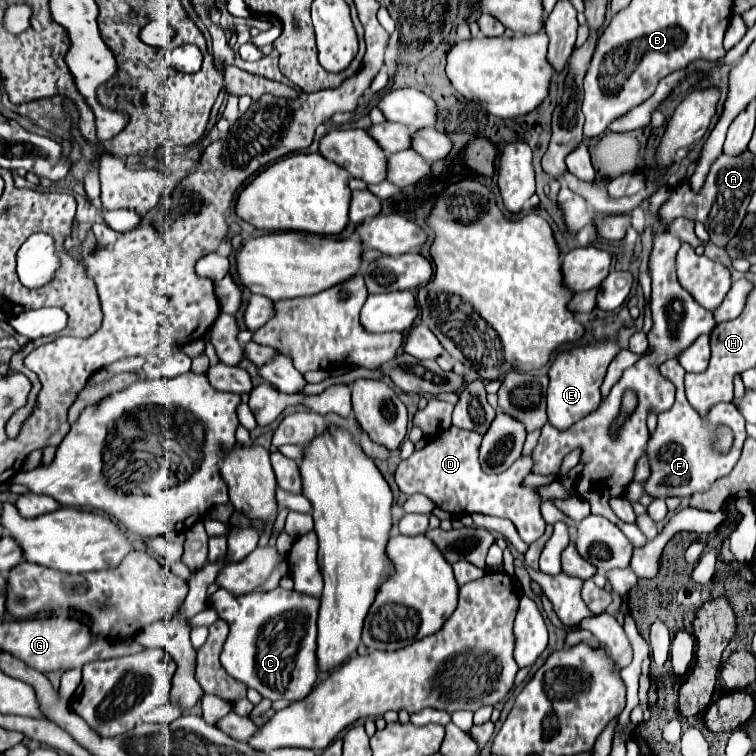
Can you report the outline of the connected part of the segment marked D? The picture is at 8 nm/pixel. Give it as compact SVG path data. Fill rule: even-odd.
M452 426L450 430L438 434L430 440L422 450L416 450L408 460L402 460L396 470L396 484L398 488L410 494L424 494L428 496L438 508L450 514L490 514L498 518L508 518L520 538L526 544L532 544L544 534L544 518L540 514L542 498L536 486L524 486L524 478L532 474L534 458L532 454L520 456L514 466L510 466L502 474L486 474L478 462L478 446L482 436L472 430L462 430Z

